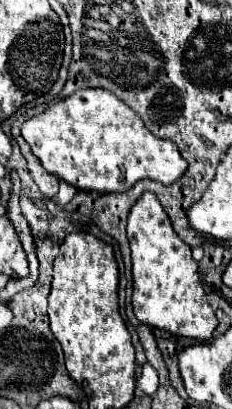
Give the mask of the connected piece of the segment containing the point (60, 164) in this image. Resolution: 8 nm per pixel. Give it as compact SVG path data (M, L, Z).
M81 89L23 123L21 135L47 173L83 191L125 191L139 179L175 183L187 169L177 145L153 137L121 99L103 89Z

